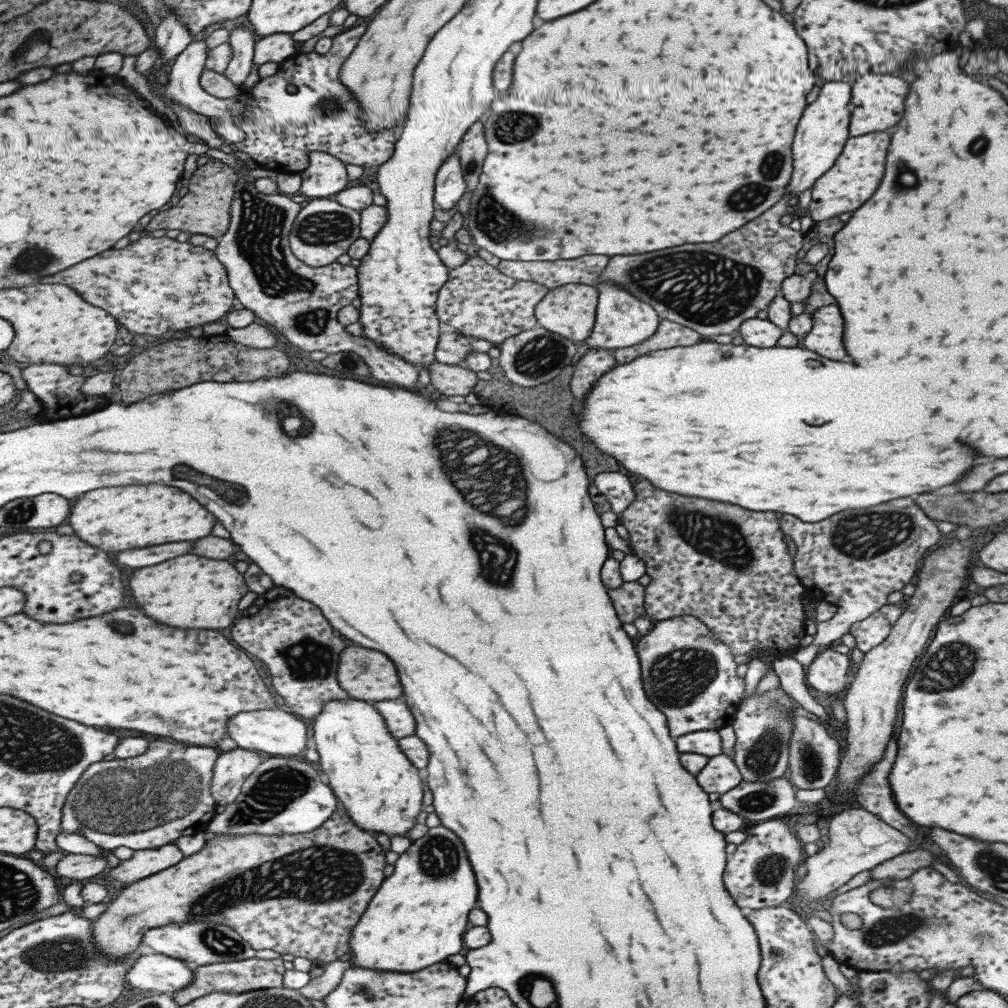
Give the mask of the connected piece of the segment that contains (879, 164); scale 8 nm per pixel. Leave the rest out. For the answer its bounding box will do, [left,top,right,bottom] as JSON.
[806,132,889,222]

